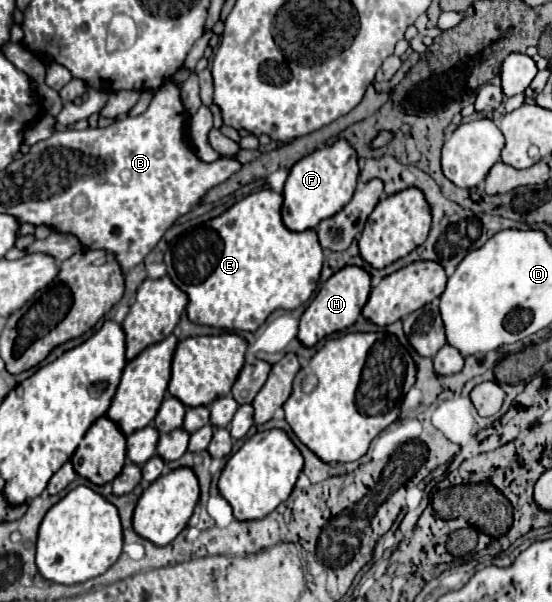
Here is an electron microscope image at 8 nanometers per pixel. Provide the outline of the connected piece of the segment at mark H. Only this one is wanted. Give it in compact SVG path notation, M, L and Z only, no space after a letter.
M344 267L338 273L334 273L322 289L316 293L312 303L306 307L306 311L300 317L300 329L298 329L298 341L304 347L314 347L320 339L348 329L360 315L366 299L370 293L370 275L362 267Z

